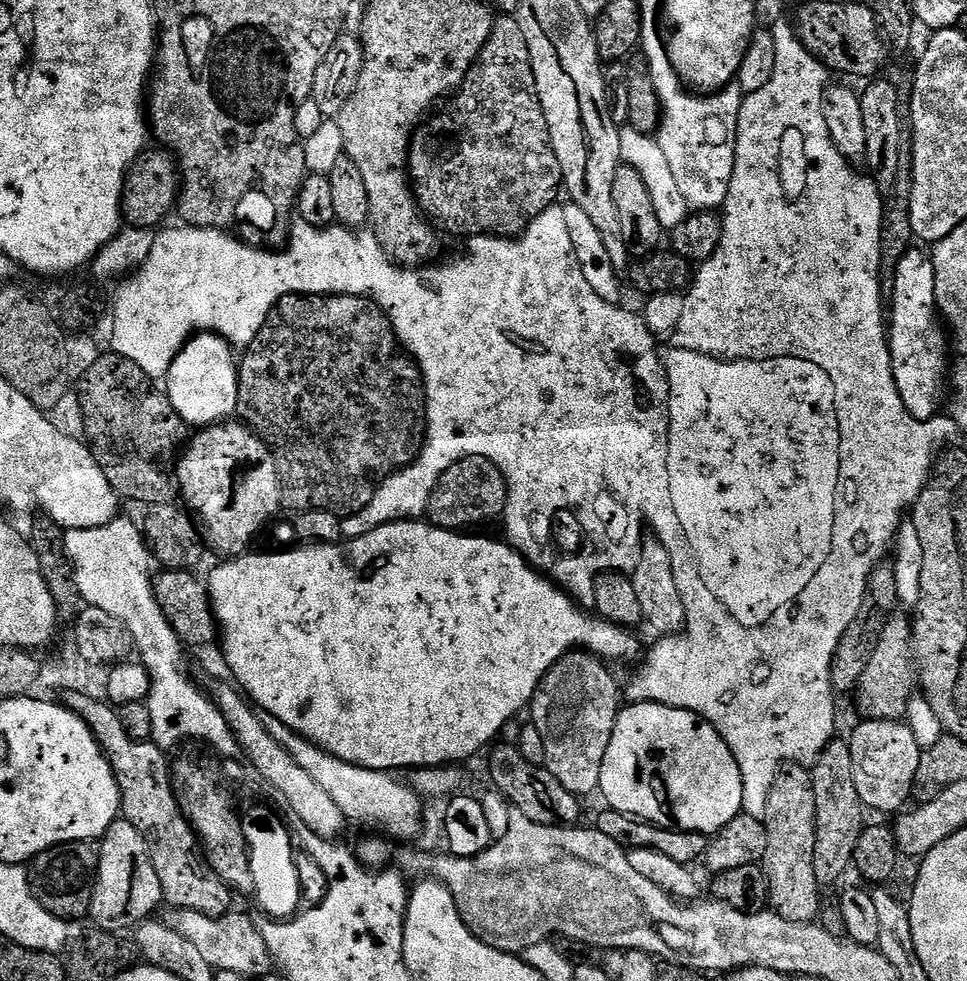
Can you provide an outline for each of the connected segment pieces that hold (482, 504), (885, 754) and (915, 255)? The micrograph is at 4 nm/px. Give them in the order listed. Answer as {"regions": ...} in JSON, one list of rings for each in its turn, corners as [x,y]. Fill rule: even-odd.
{"regions":[[[[467,456],[450,470],[438,478],[434,490],[430,494],[430,502],[426,513],[427,519],[438,528],[449,530],[468,530],[471,524],[480,524],[483,520],[503,517],[504,507],[508,501],[508,484],[503,474],[490,462],[481,456]]],[[[861,719],[859,723],[847,741],[854,762],[854,786],[858,786],[858,798],[865,809],[899,813],[905,807],[903,804],[913,799],[912,787],[918,774],[921,749],[907,723],[900,720]]],[[[919,247],[909,248],[898,262],[896,272],[890,277],[892,304],[890,300],[886,339],[892,362],[892,377],[906,410],[915,420],[928,422],[941,411],[940,403],[946,400],[946,381],[950,376],[950,344],[936,307],[934,262],[931,255]]]]}

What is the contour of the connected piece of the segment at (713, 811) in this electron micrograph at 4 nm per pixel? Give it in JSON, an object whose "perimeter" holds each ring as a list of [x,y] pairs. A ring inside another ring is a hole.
{"perimeter":[[[629,703],[621,707],[614,722],[614,734],[610,734],[610,746],[606,746],[606,758],[602,758],[598,792],[604,795],[611,811],[625,812],[649,824],[673,824],[683,832],[715,834],[741,815],[742,770],[738,770],[738,762],[734,762],[734,754],[730,754],[722,734],[698,714],[665,704]]]}

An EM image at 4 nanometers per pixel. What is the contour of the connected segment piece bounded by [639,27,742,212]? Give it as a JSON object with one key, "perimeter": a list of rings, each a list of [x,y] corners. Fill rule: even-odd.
{"perimeter":[[[645,27],[639,47],[644,48],[648,73],[660,99],[662,115],[658,139],[666,163],[674,174],[682,198],[686,198],[689,209],[711,212],[723,209],[726,194],[730,190],[730,178],[734,174],[736,153],[736,127],[742,92],[739,87],[729,86],[711,94],[697,94],[689,90],[674,70],[665,41],[654,29]]]}

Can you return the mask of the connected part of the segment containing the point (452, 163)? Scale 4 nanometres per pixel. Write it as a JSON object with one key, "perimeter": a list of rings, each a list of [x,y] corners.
{"perimeter":[[[504,14],[501,16],[504,17],[501,20],[499,17],[493,23],[488,45],[481,50],[480,57],[476,59],[476,63],[468,72],[468,77],[462,81],[451,99],[439,109],[440,113],[437,111],[435,114],[429,115],[413,131],[412,140],[408,143],[408,178],[412,185],[412,195],[416,197],[420,211],[437,229],[445,228],[446,231],[453,232],[456,236],[464,236],[463,238],[473,236],[515,238],[527,228],[528,223],[534,218],[538,218],[538,214],[542,214],[542,210],[553,207],[557,203],[556,195],[561,195],[562,192],[558,158],[554,158],[554,150],[550,146],[550,138],[548,137],[548,127],[544,121],[544,116],[540,113],[540,103],[536,97],[536,87],[534,86],[534,74],[528,61],[526,38],[521,34],[520,21],[515,15]]]}

